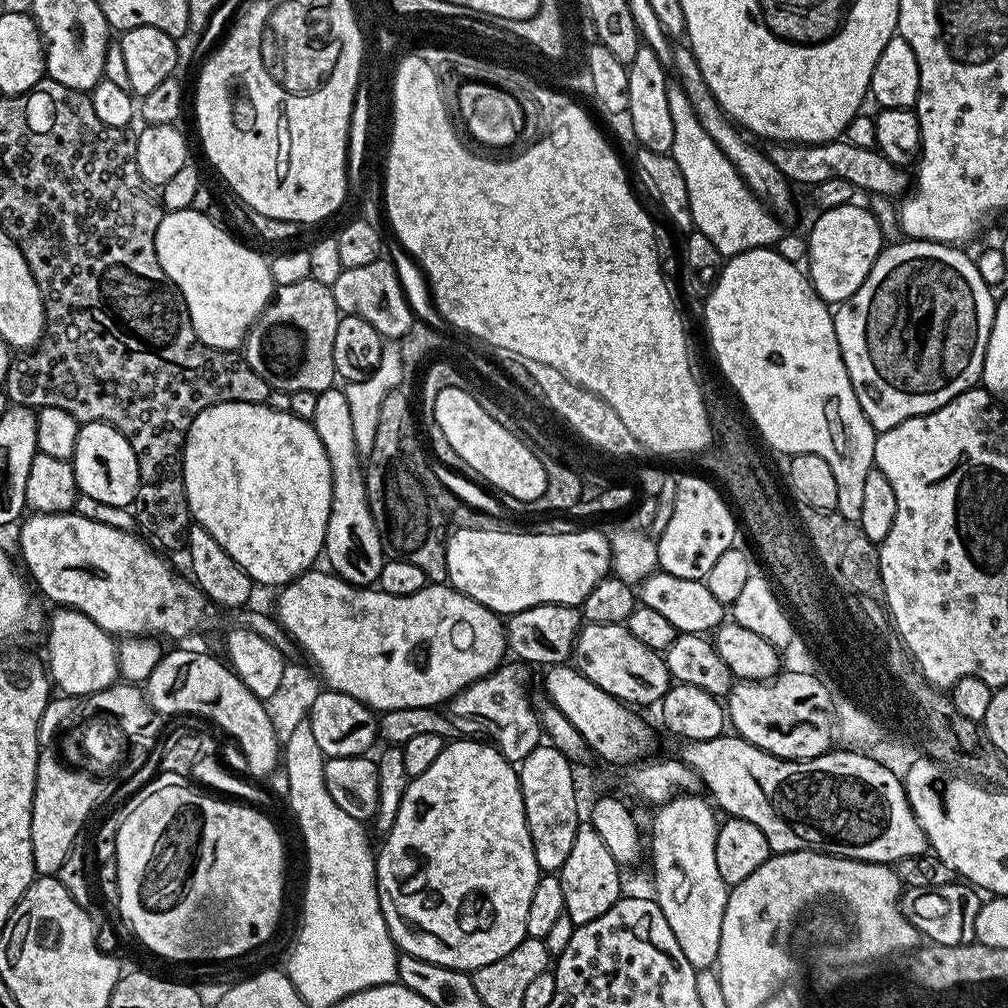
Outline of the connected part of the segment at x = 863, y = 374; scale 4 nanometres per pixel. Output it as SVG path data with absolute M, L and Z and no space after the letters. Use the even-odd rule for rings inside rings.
M904 238L899 242L889 243L880 249L870 274L866 274L866 282L862 282L862 286L858 286L858 290L854 290L852 297L845 300L834 312L834 330L844 365L850 374L850 382L854 386L854 394L858 398L866 418L877 433L885 432L902 422L906 422L906 418L930 414L934 410L946 406L946 402L950 402L958 394L965 392L967 388L977 387L981 383L984 374L986 346L990 338L992 323L996 317L997 301L994 296L992 300L992 292L993 289L989 284L982 282L982 274L978 274L976 262L966 258L966 254L959 247L951 244L939 244L933 240Z

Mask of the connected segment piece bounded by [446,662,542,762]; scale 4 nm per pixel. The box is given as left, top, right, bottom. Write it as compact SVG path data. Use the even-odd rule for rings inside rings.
M505 662L488 676L478 678L478 682L463 688L446 704L447 711L457 721L477 720L488 731L487 739L513 762L526 759L542 740L540 718L528 688L528 672L529 665L523 662Z

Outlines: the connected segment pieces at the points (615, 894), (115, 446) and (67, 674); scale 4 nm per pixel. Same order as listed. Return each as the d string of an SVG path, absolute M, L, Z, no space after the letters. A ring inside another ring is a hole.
M591 822L581 823L578 834L574 838L574 847L570 850L570 858L566 858L559 873L564 891L564 911L573 925L585 924L597 920L610 906L621 899L620 875L622 869L614 862L610 850L606 850L606 842L598 838L598 830L594 830Z
M102 421L81 423L78 430L78 446L74 446L71 458L72 469L76 475L77 489L90 498L98 498L106 506L135 505L136 492L140 489L138 458L130 446L127 436L114 426Z
M57 607L46 624L48 632L48 656L46 667L53 685L60 687L65 696L87 698L98 690L106 690L117 683L120 676L120 658L118 644L109 636L98 622L90 622L86 614L73 608Z

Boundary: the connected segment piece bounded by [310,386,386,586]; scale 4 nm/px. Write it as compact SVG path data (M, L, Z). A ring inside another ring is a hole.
M336 386L319 393L311 421L318 438L326 450L326 458L332 463L332 505L326 526L323 555L328 556L331 571L346 582L372 586L379 581L386 559L384 544L376 529L372 511L368 505L368 491L364 485L362 457L354 446L354 429L350 422L350 406L346 394Z

